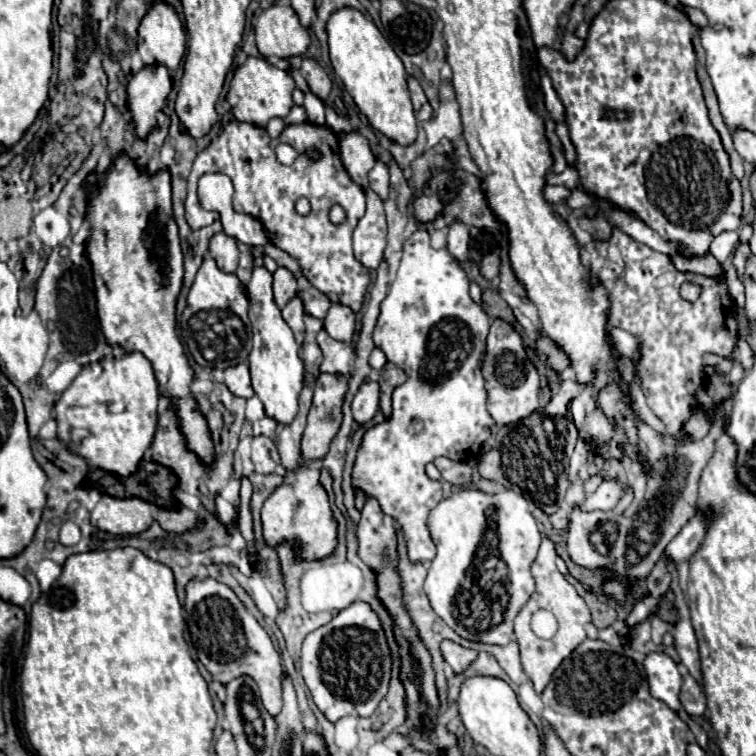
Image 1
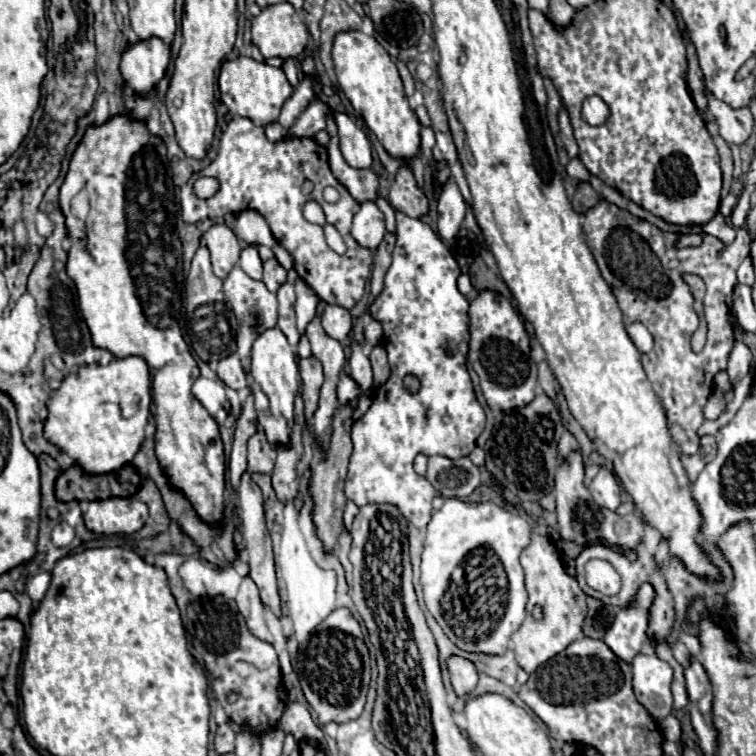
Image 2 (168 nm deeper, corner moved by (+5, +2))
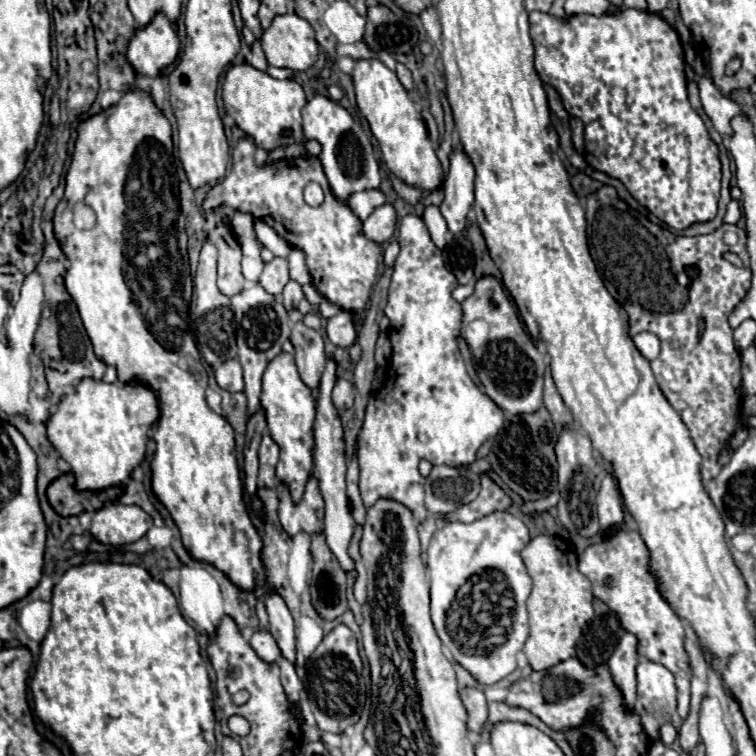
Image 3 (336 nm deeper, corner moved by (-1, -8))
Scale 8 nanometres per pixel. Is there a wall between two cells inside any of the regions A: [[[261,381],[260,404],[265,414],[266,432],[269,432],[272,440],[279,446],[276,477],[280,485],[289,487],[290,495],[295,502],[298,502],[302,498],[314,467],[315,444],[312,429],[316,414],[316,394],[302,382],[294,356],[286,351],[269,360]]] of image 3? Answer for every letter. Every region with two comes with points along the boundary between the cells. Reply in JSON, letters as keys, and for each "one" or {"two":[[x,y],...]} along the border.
{"A":"one"}

